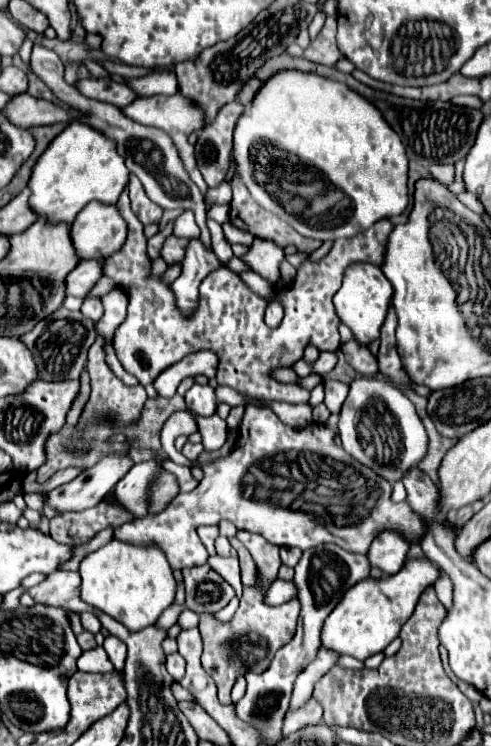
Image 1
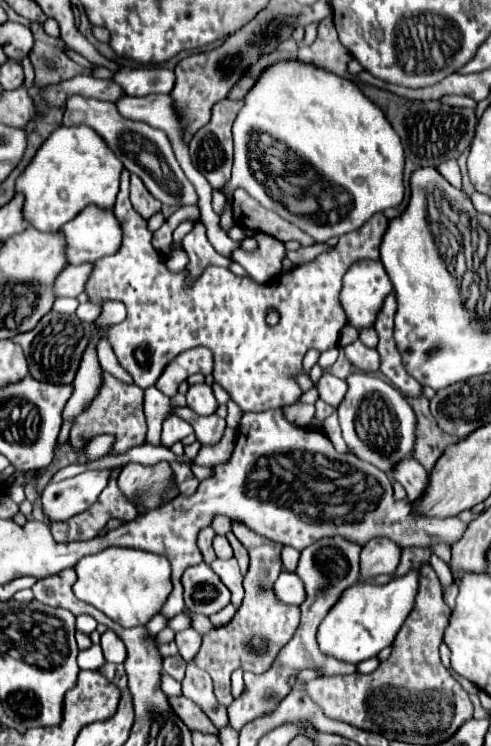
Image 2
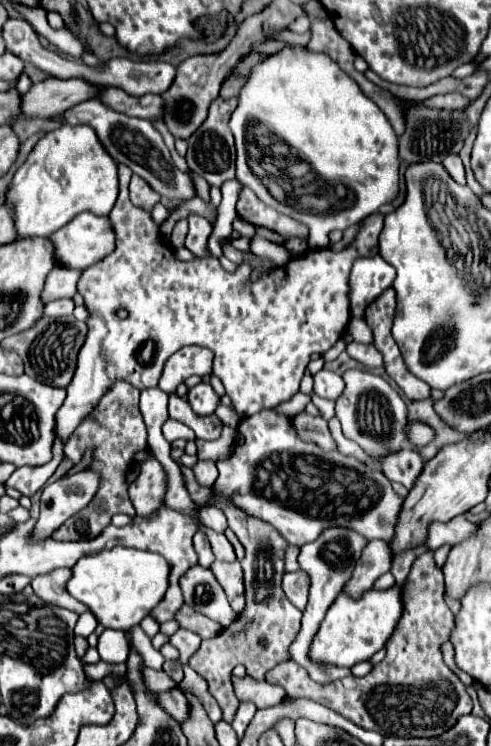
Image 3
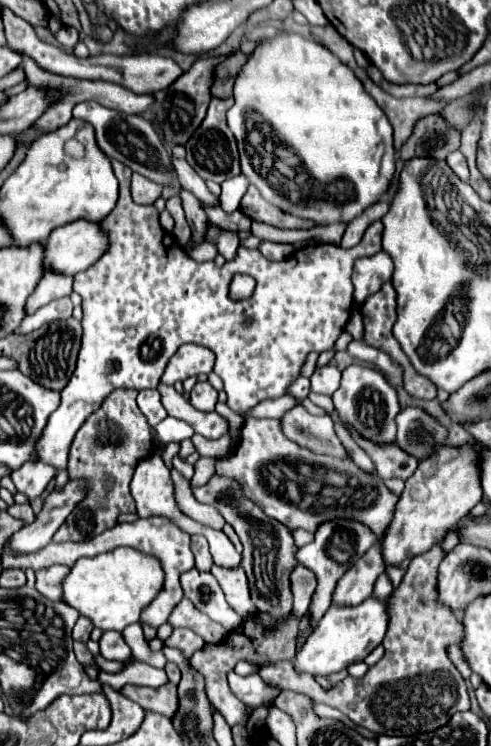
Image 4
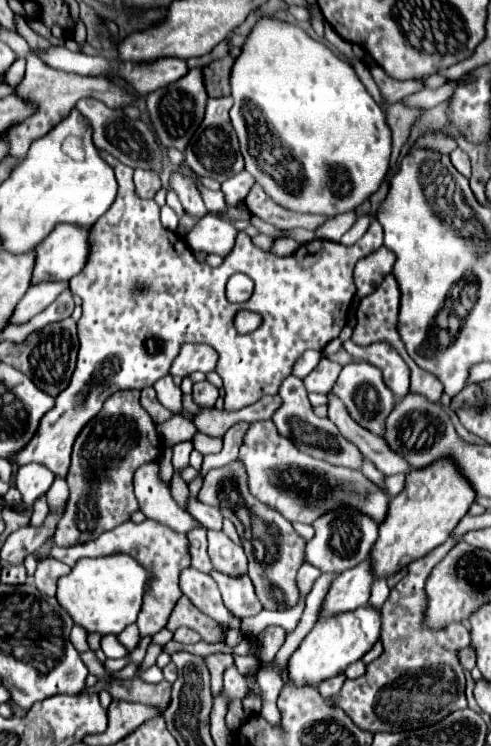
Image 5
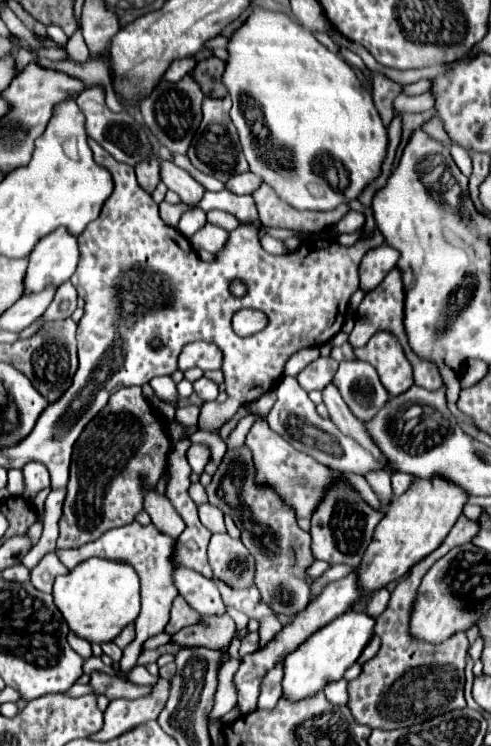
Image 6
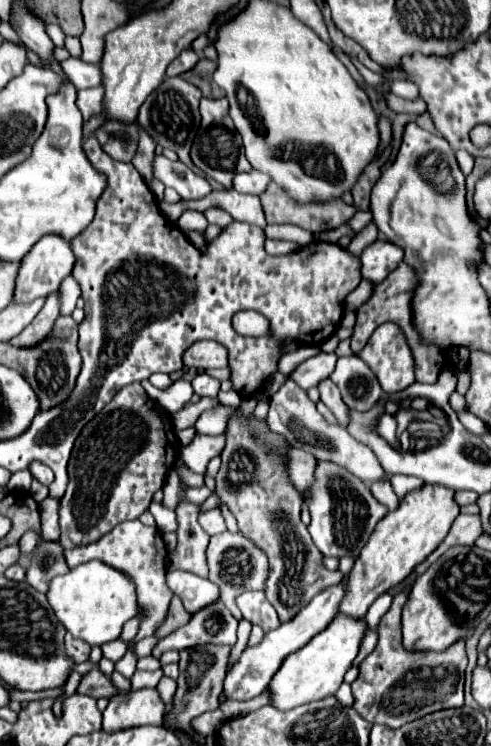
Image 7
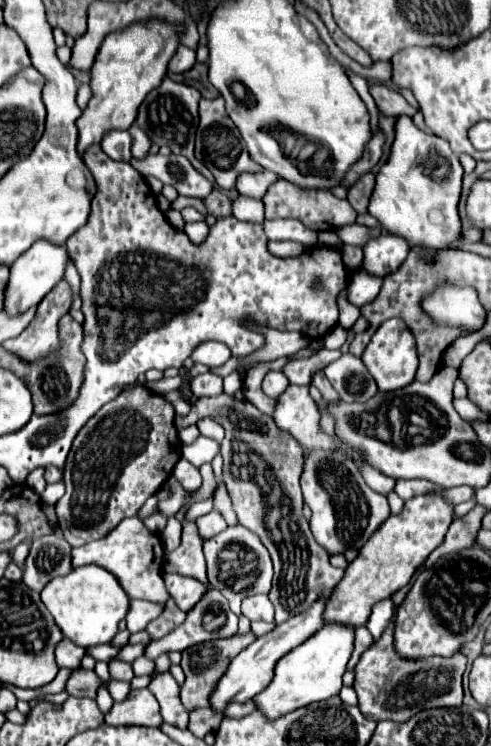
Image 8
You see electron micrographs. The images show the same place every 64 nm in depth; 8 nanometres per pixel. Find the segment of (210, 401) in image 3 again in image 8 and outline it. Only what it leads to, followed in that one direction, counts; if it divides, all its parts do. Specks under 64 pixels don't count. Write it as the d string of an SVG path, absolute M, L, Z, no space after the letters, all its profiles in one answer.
M206 372L206 374L196 376L190 382L190 388L192 388L192 394L198 398L200 396L218 396L218 394L222 394L222 378L212 372Z

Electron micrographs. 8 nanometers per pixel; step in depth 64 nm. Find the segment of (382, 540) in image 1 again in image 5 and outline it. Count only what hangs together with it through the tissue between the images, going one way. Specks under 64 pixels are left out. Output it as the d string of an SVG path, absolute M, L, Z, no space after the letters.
M366 558L356 568L342 572L332 582L332 586L324 598L322 614L348 612L348 610L356 610L356 608L368 604L372 582L374 582L372 562L370 562L370 558Z

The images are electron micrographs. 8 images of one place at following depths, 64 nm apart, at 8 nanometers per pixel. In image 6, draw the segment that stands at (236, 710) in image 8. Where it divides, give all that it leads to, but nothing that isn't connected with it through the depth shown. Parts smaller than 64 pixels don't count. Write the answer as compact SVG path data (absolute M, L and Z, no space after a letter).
M278 662L278 666L272 672L264 674L264 680L260 684L260 708L274 708L276 702L282 696L282 676L284 676L284 662Z

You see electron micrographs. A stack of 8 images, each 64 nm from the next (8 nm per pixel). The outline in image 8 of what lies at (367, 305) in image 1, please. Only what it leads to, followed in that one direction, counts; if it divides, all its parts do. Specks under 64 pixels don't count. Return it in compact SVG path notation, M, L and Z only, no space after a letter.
M380 234L364 246L362 268L372 276L384 278L406 260L408 252L410 248L402 238Z

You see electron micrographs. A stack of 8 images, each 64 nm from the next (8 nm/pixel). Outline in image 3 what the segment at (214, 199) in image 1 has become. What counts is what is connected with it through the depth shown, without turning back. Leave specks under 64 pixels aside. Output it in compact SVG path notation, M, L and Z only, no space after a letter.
M290 46L290 48L284 48L278 54L270 56L262 64L254 66L246 84L240 90L240 104L230 118L230 130L236 140L236 180L242 186L248 186L264 204L268 204L276 212L282 212L284 216L290 216L290 218L298 220L300 224L306 224L310 230L310 240L308 240L310 248L326 248L330 232L334 232L334 230L344 232L346 228L360 224L366 216L378 212L380 206L396 200L396 196L400 192L400 176L398 176L400 156L398 156L396 132L392 130L392 126L390 126L388 118L382 114L382 110L360 90L360 86L354 80L350 80L340 68L336 68L336 64L332 64L332 60L328 60L328 56L324 56L324 54L308 52L302 46Z

